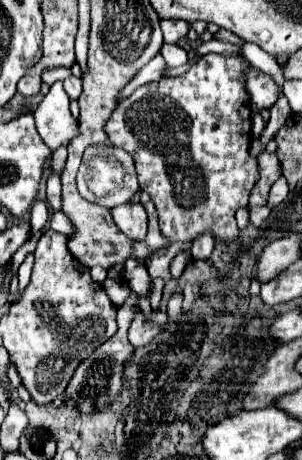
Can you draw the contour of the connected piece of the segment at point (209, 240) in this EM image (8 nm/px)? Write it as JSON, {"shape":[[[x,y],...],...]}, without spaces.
{"shape":[[[204,233],[202,237],[194,239],[194,243],[192,243],[192,249],[190,249],[192,257],[194,257],[194,259],[208,259],[208,257],[212,255],[214,243],[216,243],[216,239],[214,239],[210,233]]]}

